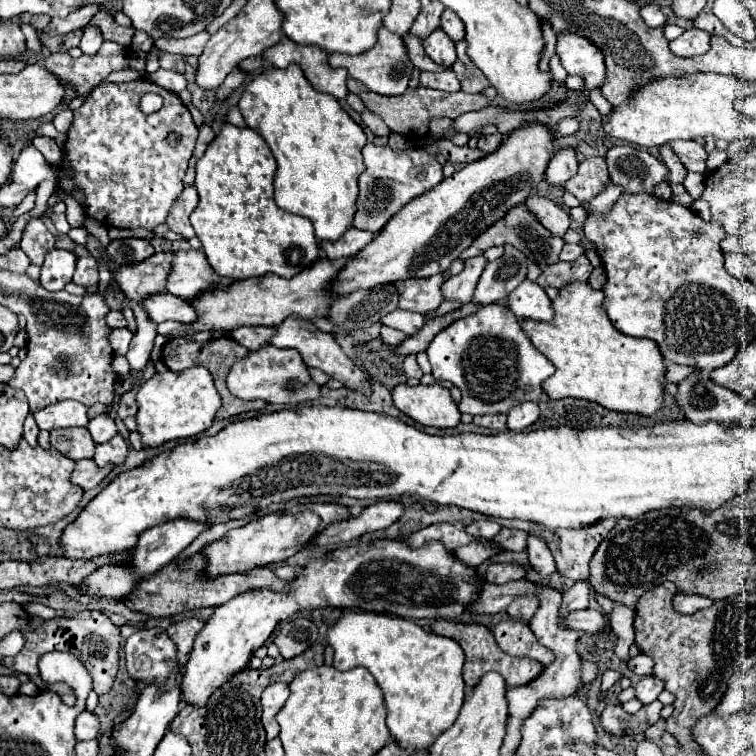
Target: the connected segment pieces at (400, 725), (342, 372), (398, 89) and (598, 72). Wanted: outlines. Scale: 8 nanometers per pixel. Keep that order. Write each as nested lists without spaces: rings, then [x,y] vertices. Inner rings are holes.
[[[347,613],[327,631],[327,643],[335,651],[333,667],[349,671],[361,665],[375,677],[387,705],[387,727],[405,749],[431,747],[457,719],[465,697],[465,653],[453,639],[425,631],[401,617]]]
[[[297,315],[285,319],[285,323],[275,327],[275,335],[273,335],[273,339],[269,339],[269,343],[275,345],[275,347],[283,347],[283,349],[297,349],[307,367],[317,367],[317,369],[325,371],[327,375],[341,381],[349,389],[359,389],[359,391],[363,391],[367,395],[371,393],[369,383],[367,383],[367,375],[361,369],[355,367],[355,363],[341,351],[341,347],[335,343],[335,339],[329,333],[319,331],[311,321],[297,319]]]
[[[381,27],[377,45],[361,55],[329,55],[329,63],[331,67],[343,67],[347,69],[349,77],[361,81],[365,87],[369,87],[371,91],[379,93],[379,95],[401,95],[407,89],[409,83],[409,75],[413,71],[413,63],[407,57],[403,39],[391,31],[387,31],[385,27]]]
[[[563,31],[557,35],[557,47],[555,47],[563,69],[569,75],[581,75],[585,79],[585,91],[591,91],[593,87],[601,87],[605,81],[605,63],[601,51],[589,43],[589,39]]]

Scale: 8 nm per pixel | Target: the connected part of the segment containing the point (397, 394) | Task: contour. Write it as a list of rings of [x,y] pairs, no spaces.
[[[399,383],[391,391],[393,403],[399,411],[413,417],[425,427],[455,427],[461,421],[461,413],[453,403],[449,389],[435,385],[407,385]]]

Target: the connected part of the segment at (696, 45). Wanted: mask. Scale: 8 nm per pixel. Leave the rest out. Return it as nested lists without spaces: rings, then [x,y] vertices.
[[[687,29],[677,39],[669,41],[669,49],[677,57],[697,57],[709,51],[709,33],[701,29]]]

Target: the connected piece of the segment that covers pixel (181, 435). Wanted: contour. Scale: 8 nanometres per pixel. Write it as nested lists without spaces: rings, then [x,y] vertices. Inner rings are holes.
[[[189,367],[181,373],[169,369],[157,371],[147,383],[137,391],[137,431],[141,435],[143,447],[159,447],[173,439],[185,439],[203,433],[211,427],[217,407],[221,407],[221,397],[213,385],[213,377],[205,367]]]

